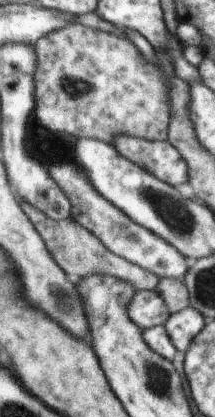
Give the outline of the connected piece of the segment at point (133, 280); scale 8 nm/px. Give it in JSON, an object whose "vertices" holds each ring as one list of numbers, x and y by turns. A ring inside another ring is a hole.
{"vertices":[[22,201,21,207,28,215,28,218,33,221,33,226,45,241,45,245,50,250,50,254,56,260,57,265,65,271,74,285,86,275,102,273,114,275,116,278,129,282,134,288,142,291,154,290,158,280,157,276,112,254,95,236,92,236,92,234,72,220,72,218,59,221,52,220,41,210,28,204,28,201]]}

